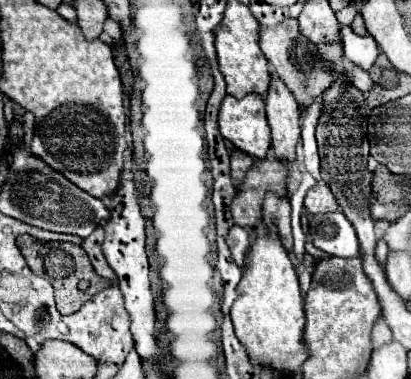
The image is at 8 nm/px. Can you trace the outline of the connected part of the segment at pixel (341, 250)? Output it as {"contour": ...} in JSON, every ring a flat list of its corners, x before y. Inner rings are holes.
{"contour":[[342,211,310,217,310,241,336,257,360,257,358,239,352,223]]}

